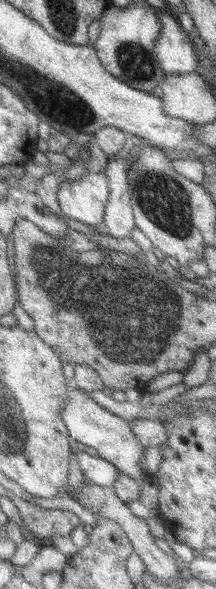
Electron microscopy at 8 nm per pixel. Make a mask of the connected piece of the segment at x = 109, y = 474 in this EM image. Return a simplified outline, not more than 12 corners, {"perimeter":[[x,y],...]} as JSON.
{"perimeter":[[77,450],[79,469],[90,484],[113,487],[120,469]]}

